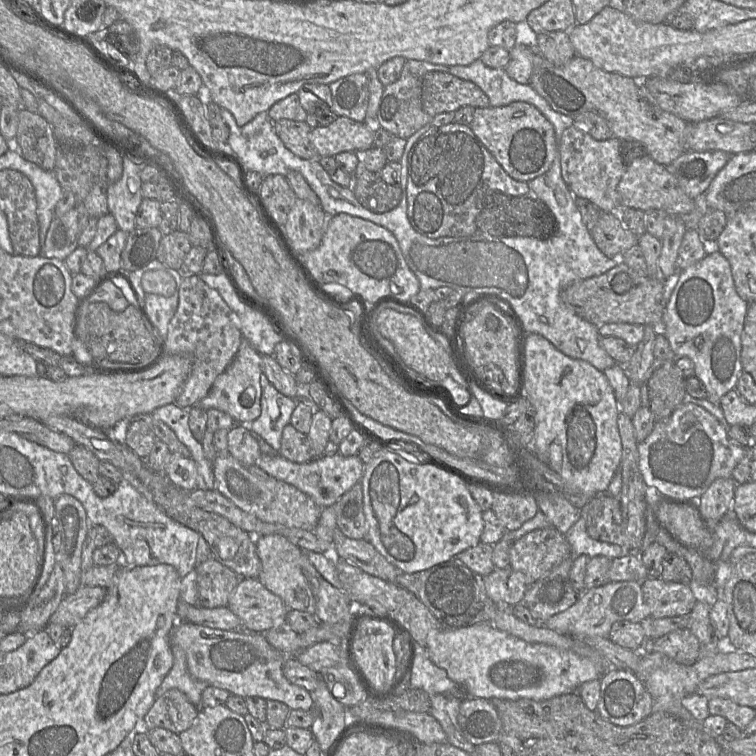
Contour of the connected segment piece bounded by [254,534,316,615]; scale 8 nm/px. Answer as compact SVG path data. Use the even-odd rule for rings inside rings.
M273 534L254 538L257 554L262 564L258 580L272 593L279 596L289 610L299 610L314 615L316 602L300 567L303 550L281 535Z

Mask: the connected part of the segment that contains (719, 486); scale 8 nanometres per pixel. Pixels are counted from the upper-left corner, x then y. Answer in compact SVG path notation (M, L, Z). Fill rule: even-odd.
M732 477L718 478L697 501L697 508L709 527L715 526L732 511L736 482Z

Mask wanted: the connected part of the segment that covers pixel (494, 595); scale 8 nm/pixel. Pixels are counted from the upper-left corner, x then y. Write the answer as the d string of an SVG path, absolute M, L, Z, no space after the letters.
M510 566L494 569L484 577L488 597L498 607L512 608L522 602L528 588L524 575Z

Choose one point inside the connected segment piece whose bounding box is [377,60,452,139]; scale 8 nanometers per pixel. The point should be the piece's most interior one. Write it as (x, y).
(400, 112)

